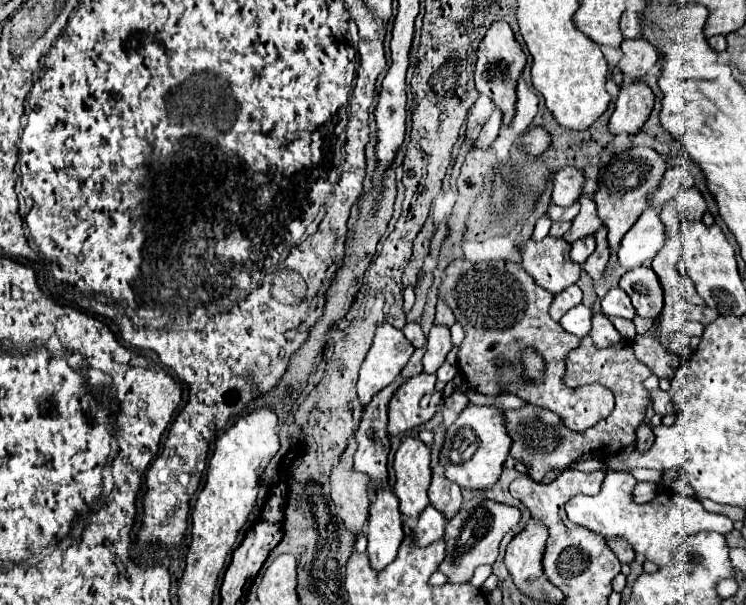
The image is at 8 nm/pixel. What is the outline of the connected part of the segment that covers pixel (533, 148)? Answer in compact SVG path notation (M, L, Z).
M537 127L533 131L529 131L525 137L523 137L523 147L527 153L531 155L541 155L549 149L549 135L545 129Z

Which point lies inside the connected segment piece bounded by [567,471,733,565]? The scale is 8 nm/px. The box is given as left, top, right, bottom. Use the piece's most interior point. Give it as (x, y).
(655, 529)

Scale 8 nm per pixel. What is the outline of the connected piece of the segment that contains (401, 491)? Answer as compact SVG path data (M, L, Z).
M405 437L395 453L395 493L399 497L399 509L405 517L417 519L429 505L427 489L431 483L431 449L415 437Z

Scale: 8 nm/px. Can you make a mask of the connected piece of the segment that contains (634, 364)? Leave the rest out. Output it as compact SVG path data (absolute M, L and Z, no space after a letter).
M583 337L579 347L573 349L573 353L565 359L565 385L567 387L581 387L589 383L601 383L603 387L609 387L615 395L615 409L613 413L593 425L591 429L585 429L583 433L571 431L557 413L549 413L549 409L537 407L537 405L523 405L521 409L509 409L505 411L505 427L513 441L511 445L511 457L515 461L521 461L529 469L529 477L537 483L543 481L543 477L549 471L565 471L573 463L591 459L595 455L605 455L607 451L623 451L637 439L637 429L645 421L645 411L649 405L649 391L643 387L643 379L647 379L651 371L635 357L631 341L623 339L611 347L597 347L591 337Z

